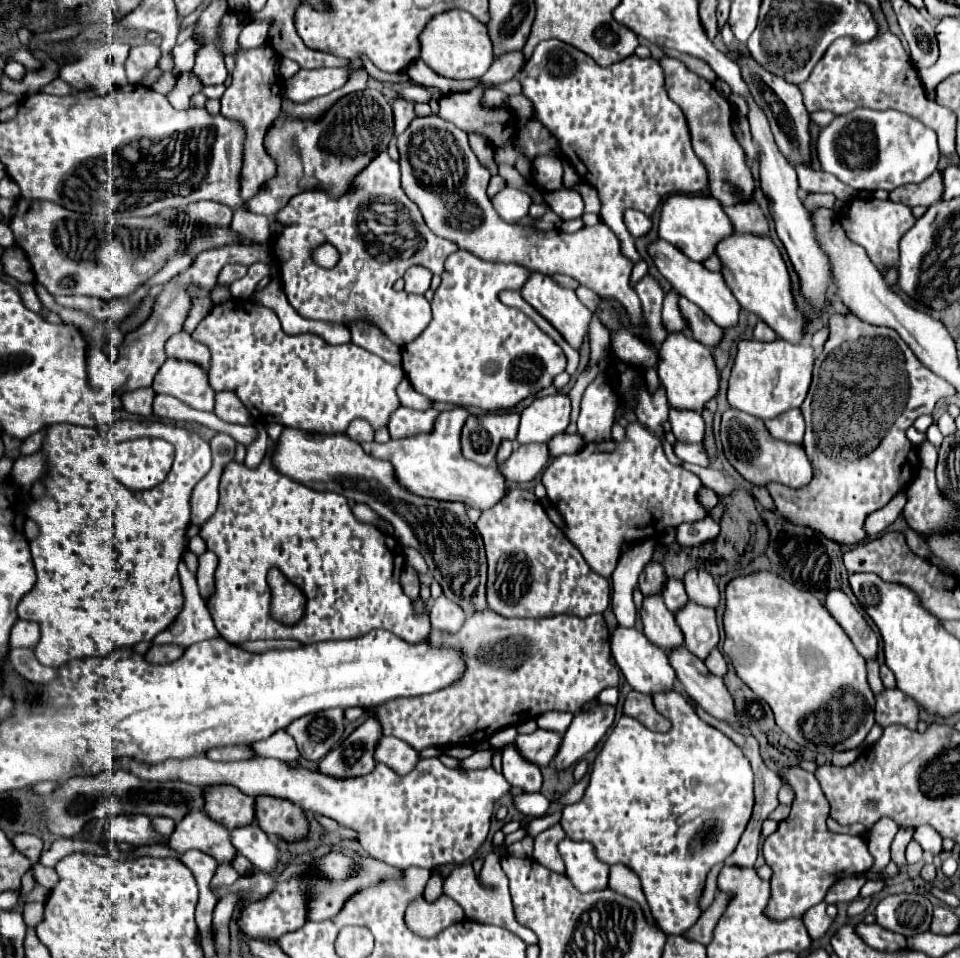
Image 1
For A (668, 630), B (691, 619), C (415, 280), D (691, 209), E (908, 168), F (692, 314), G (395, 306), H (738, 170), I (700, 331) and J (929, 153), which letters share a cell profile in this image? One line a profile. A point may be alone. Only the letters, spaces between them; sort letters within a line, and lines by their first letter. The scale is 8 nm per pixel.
A
B
C
D
E J
F I
G
H

